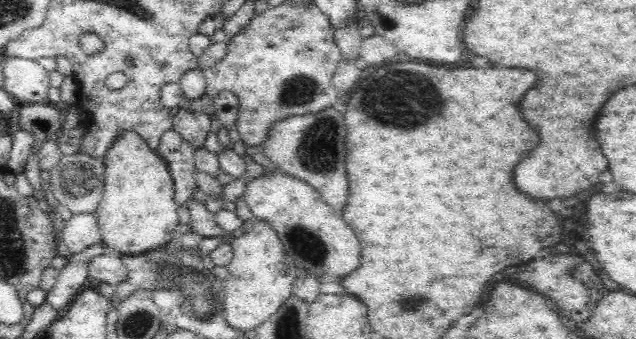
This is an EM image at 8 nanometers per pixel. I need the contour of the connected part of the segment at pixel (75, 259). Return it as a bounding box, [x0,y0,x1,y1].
[45,242,107,313]

